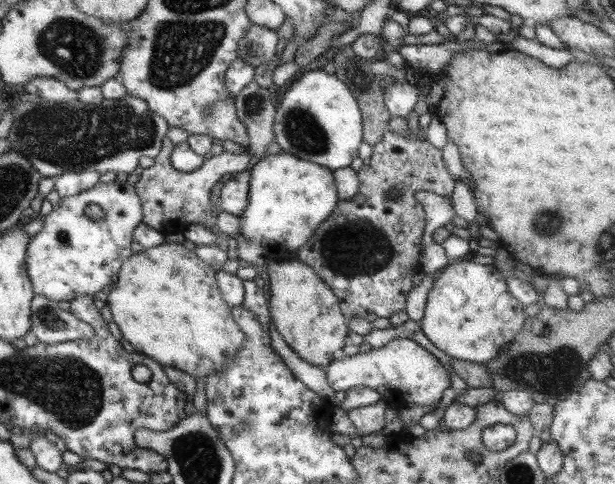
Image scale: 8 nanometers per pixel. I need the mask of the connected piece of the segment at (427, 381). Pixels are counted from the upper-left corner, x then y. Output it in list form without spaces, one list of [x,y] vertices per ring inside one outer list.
[[[409,336],[393,338],[382,348],[362,348],[352,356],[339,353],[324,369],[326,380],[334,393],[346,393],[350,388],[363,386],[376,391],[390,409],[397,411],[414,404],[423,408],[438,405],[442,391],[450,386],[452,380],[448,377],[448,367]]]

